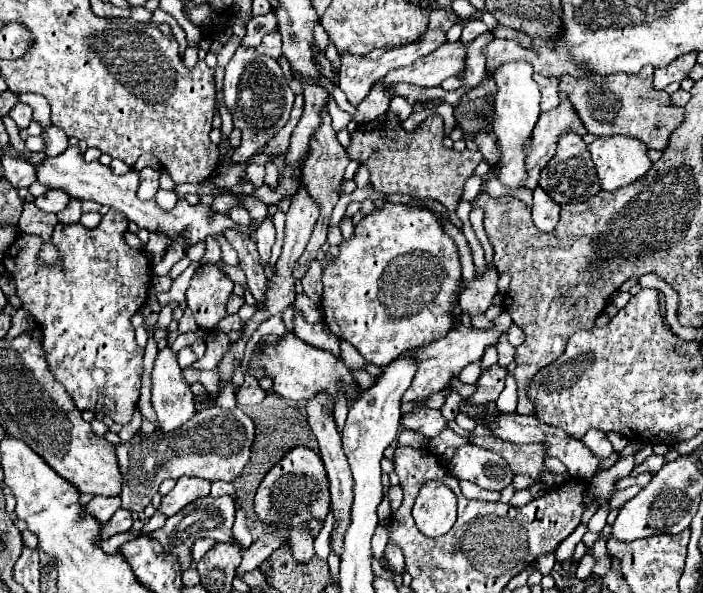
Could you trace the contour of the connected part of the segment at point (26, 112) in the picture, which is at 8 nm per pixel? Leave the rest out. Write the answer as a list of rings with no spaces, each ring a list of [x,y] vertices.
[[[17,102],[15,108],[11,110],[11,118],[15,120],[15,124],[17,124],[19,128],[29,128],[29,124],[31,124],[31,120],[33,120],[33,110],[31,110],[31,106]]]

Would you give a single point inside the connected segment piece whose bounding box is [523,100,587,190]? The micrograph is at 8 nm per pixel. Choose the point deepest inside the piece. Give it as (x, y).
(552, 124)

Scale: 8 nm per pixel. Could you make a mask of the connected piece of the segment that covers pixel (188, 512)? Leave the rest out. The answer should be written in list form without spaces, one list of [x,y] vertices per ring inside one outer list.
[[[207,496],[197,502],[191,502],[175,516],[167,518],[165,526],[151,532],[149,536],[159,540],[161,546],[165,546],[165,550],[173,552],[181,562],[181,570],[185,572],[191,566],[191,548],[197,538],[217,538],[217,542],[233,542],[233,530],[231,530],[233,520],[235,520],[235,504],[231,496],[221,496],[221,498]]]

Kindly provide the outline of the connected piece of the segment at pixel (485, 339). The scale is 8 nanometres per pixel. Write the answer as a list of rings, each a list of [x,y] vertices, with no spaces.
[[[503,310],[495,322],[495,326],[489,328],[489,330],[477,330],[473,326],[455,326],[449,330],[449,334],[437,342],[431,342],[429,344],[429,356],[427,354],[421,354],[421,362],[419,362],[419,370],[413,378],[413,384],[409,386],[409,390],[405,392],[403,396],[403,402],[411,402],[411,400],[419,400],[419,398],[425,398],[433,392],[441,392],[443,388],[449,386],[451,378],[455,378],[467,364],[473,364],[473,362],[479,362],[485,354],[485,348],[487,346],[497,346],[499,344],[499,338],[503,332],[509,330],[509,326],[513,324],[511,316],[507,310]]]

